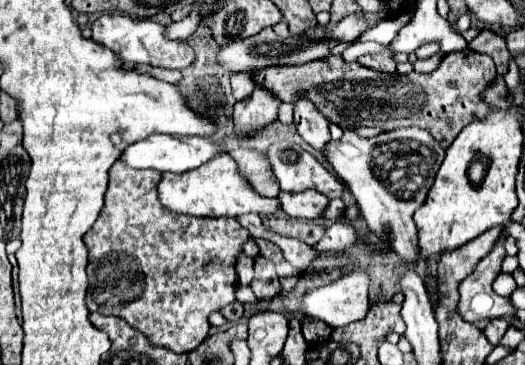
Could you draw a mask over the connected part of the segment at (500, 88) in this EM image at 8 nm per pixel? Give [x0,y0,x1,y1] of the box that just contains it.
[483,75,506,107]

